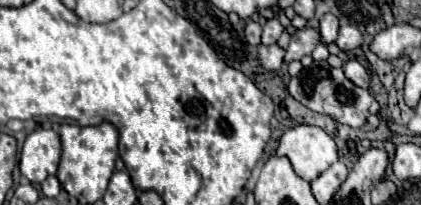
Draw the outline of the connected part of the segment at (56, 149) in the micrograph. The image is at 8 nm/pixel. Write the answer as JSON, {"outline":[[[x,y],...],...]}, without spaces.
{"outline":[[[37,128],[25,138],[19,158],[19,170],[29,182],[37,186],[47,176],[53,176],[57,172],[59,158],[61,158],[59,136],[53,130]]]}

